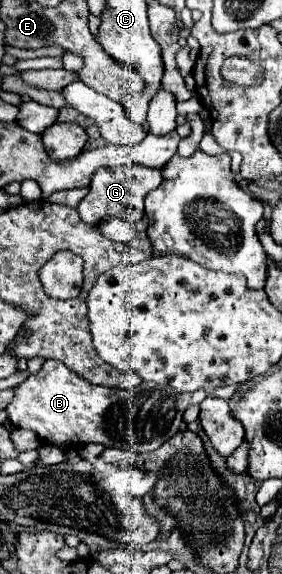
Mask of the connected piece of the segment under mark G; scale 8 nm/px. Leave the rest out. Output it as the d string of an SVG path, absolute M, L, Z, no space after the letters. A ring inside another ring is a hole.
M126 165L116 169L98 169L92 177L88 195L80 201L78 213L90 225L100 225L110 219L136 223L144 217L144 197L162 183L162 171L142 165Z

